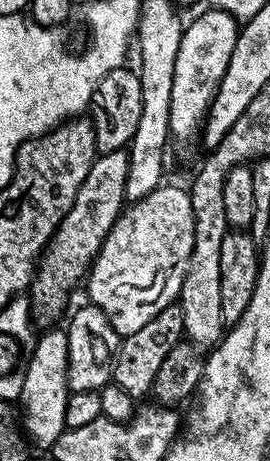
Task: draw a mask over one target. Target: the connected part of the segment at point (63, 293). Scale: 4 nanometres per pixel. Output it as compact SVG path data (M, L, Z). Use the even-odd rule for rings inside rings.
M125 149L103 153L94 158L91 171L87 171L87 179L83 179L83 187L75 195L75 203L71 203L71 211L63 215L63 219L53 232L53 237L41 254L33 274L33 284L27 290L29 313L41 327L49 327L66 312L65 304L69 301L69 291L79 277L86 276L93 258L101 249L103 239L111 231L111 227L126 208L129 155Z

